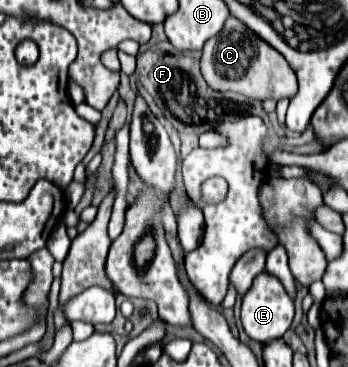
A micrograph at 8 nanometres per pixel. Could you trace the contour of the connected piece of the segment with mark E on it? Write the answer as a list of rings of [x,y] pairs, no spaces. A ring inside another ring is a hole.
[[[260,274],[254,278],[252,288],[242,298],[242,326],[246,334],[256,342],[272,342],[286,334],[286,330],[292,326],[294,320],[294,302],[288,298],[284,286],[278,278],[270,274]]]

